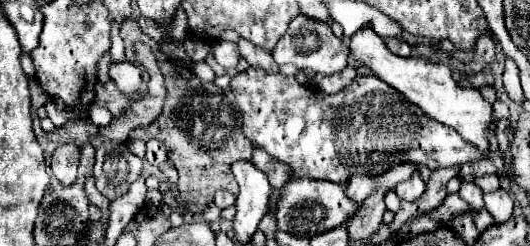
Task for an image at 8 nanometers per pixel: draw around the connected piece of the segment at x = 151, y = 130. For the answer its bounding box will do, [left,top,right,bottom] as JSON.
[129,46,253,206]

